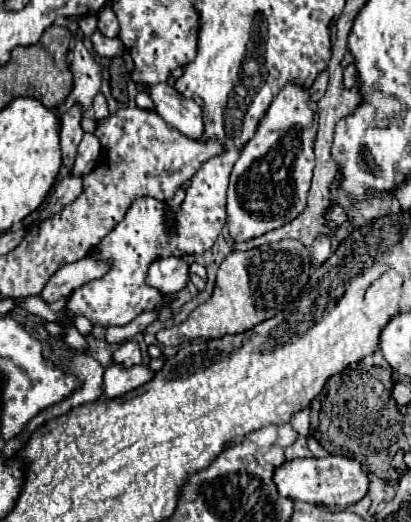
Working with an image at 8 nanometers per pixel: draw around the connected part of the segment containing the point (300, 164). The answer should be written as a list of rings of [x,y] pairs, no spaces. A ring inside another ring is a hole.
[[[288,82],[270,104],[254,138],[242,148],[228,186],[228,230],[236,242],[276,230],[306,208],[316,134],[316,110],[310,102],[310,94],[304,86]]]

